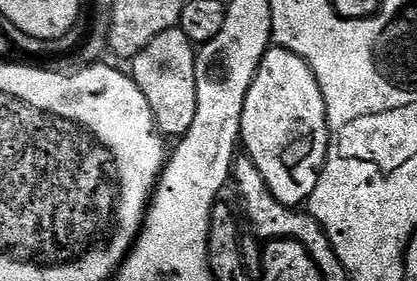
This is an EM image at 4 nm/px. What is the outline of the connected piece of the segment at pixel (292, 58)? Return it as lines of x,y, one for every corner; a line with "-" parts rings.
271,46
264,53
258,66
256,99
258,95
258,155
264,181
271,185
282,183
280,198
286,207
305,204
316,189
322,166
326,164
326,150
330,144
330,127
326,123
326,106
320,85
312,69
299,55
279,47

